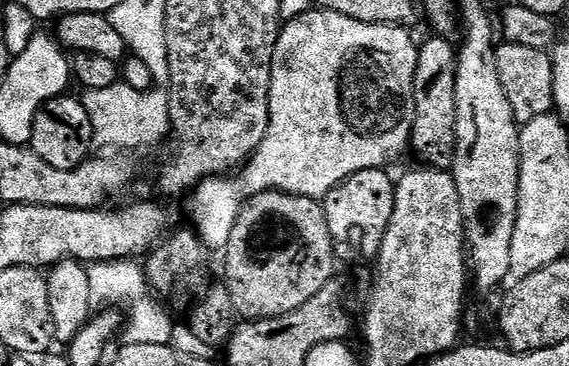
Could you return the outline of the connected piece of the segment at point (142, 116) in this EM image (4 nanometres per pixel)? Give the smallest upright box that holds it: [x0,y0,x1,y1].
[92,80,171,150]

